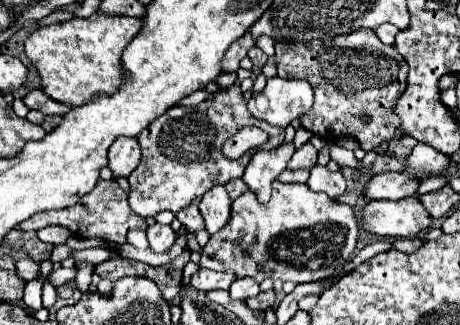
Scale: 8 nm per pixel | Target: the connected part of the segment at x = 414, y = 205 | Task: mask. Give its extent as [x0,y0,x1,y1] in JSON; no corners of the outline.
[363,198,431,238]

